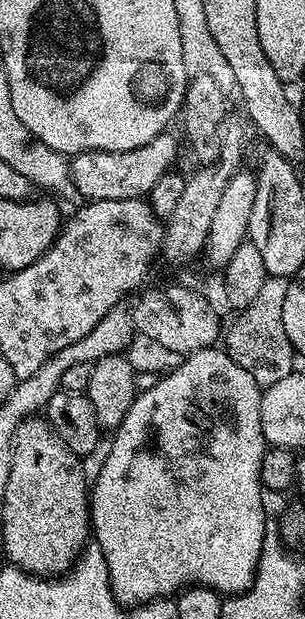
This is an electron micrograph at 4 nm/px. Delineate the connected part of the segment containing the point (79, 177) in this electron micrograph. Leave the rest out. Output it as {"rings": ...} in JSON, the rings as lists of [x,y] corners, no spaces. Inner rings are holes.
{"rings":[[[166,132],[134,150],[110,150],[79,154],[72,159],[72,185],[85,200],[127,200],[145,198],[164,174],[170,173],[177,162],[177,142]]]}

